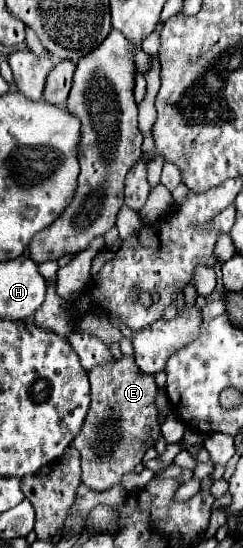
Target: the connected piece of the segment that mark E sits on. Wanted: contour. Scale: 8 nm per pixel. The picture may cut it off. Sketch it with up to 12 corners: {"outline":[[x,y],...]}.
{"outline":[[135,358],[89,372],[73,446],[107,490],[161,436],[157,384]]}

